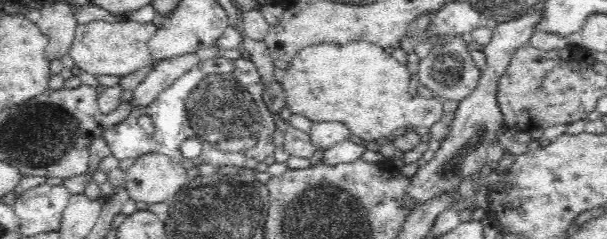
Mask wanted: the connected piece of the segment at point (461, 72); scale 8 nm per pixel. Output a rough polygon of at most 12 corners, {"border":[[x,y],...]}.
{"border":[[461,37],[436,39],[419,81],[436,98],[462,101],[482,71]]}

